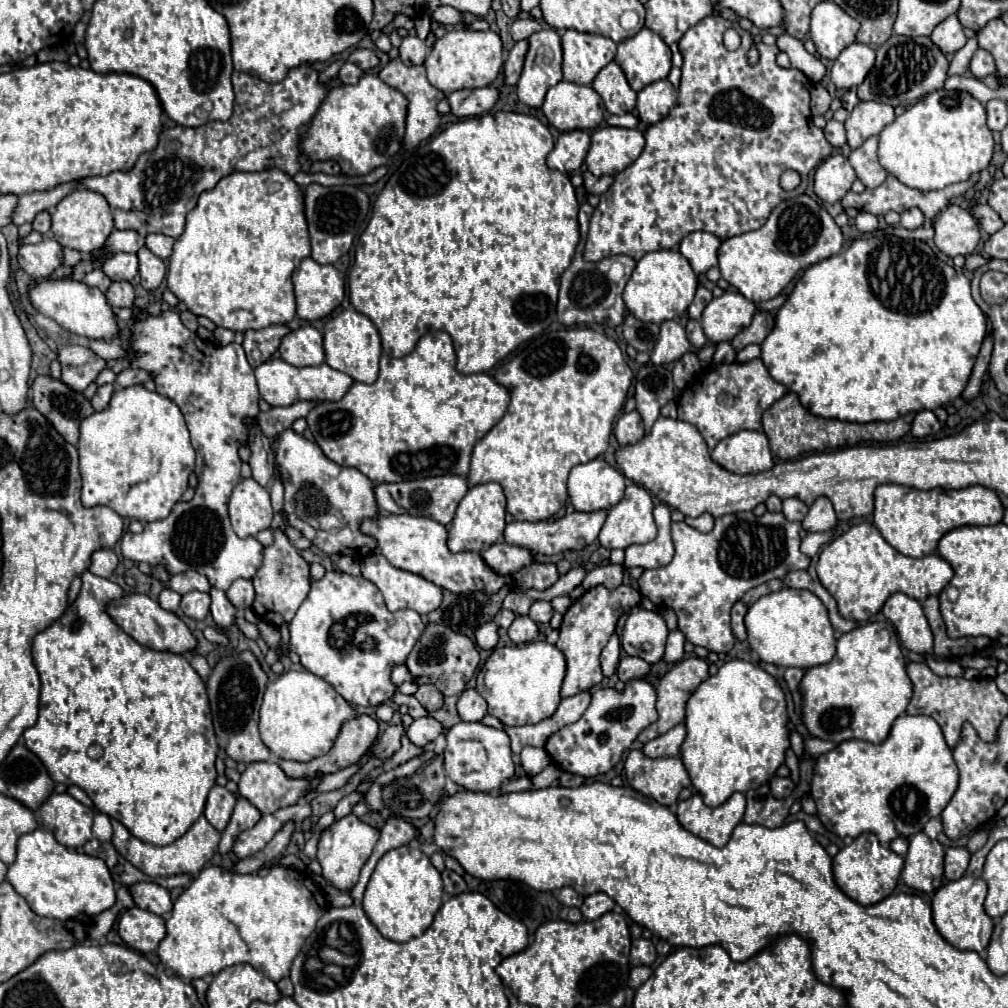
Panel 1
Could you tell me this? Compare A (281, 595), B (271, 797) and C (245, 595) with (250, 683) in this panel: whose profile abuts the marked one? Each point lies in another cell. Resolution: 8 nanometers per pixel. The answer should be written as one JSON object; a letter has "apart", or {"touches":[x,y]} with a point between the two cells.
{"A":"apart","B":{"touches":[261,760]},"C":"apart"}

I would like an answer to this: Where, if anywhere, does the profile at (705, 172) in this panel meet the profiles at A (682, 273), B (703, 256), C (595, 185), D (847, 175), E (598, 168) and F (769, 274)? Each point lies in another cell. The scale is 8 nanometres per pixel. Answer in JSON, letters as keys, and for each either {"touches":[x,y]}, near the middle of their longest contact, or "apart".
{"A":{"touches":[656,250]},"B":{"touches":[699,230]},"C":{"touches":[609,185]},"D":{"touches":[823,160]},"E":{"touches":[636,158]},"F":{"touches":[765,221]}}

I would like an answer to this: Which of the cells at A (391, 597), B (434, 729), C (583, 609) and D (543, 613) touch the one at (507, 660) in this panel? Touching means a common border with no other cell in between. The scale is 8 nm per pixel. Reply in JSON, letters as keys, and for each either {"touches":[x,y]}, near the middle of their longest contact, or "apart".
{"A":"apart","B":"apart","C":{"touches":[565,669]},"D":"apart"}

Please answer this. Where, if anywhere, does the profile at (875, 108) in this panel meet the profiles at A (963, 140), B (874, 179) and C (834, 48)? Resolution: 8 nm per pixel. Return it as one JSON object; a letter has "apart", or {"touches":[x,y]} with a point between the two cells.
{"A":{"touches":[886,124]},"B":{"touches":[865,141]},"C":"apart"}

